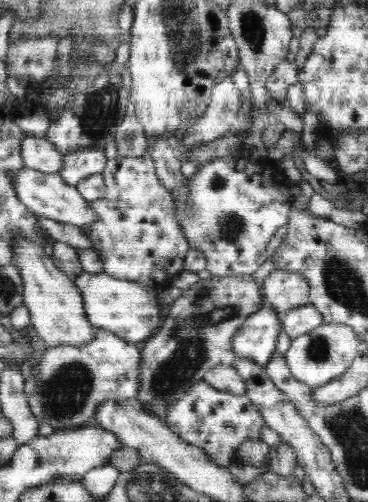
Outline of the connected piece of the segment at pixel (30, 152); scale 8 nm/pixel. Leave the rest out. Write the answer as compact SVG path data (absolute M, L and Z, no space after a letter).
M28 135L20 145L20 155L25 167L41 172L59 173L64 165L64 156L46 137Z

